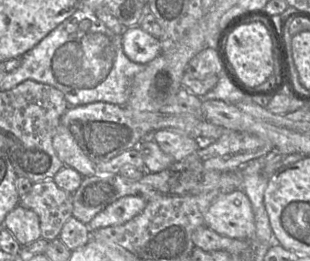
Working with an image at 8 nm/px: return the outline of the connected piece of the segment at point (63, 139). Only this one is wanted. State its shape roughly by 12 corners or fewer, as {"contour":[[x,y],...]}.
{"contour":[[60,123],[53,147],[65,166],[83,177],[98,170],[68,127]]}

